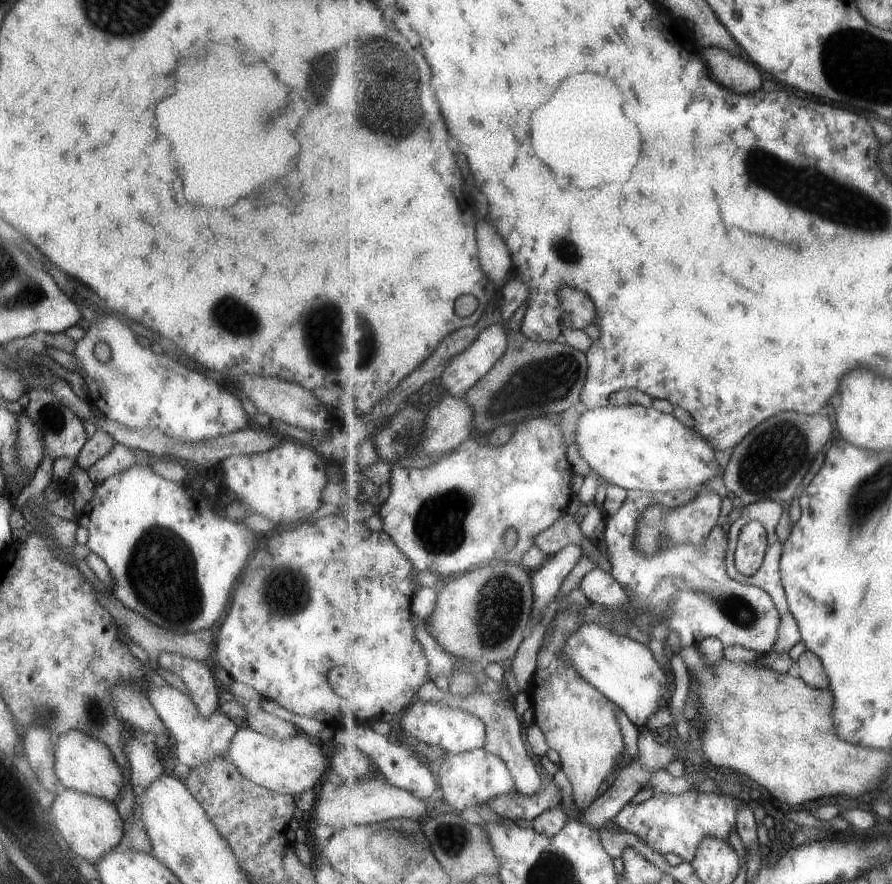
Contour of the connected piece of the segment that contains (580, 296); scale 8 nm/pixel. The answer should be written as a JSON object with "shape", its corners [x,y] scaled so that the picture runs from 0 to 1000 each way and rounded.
{"shape":[[[632,324],[628,328],[628,337],[635,354],[641,359],[643,372],[659,371],[661,367],[668,365],[670,348],[668,348],[668,342],[657,330],[643,324]]]}

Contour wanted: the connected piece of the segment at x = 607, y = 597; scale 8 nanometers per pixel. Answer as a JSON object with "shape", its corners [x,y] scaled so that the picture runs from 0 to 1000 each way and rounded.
{"shape":[[[674,641],[666,643],[655,653],[651,665],[664,682],[689,687],[706,681],[702,666],[695,657]]]}

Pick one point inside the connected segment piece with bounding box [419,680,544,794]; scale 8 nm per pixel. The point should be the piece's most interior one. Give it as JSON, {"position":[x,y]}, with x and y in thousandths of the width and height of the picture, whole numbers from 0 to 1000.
{"position":[566,836]}

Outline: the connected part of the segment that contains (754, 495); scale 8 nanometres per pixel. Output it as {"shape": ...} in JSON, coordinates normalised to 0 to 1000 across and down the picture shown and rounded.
{"shape":[[[872,468],[852,480],[827,507],[818,511],[811,537],[812,546],[834,572],[857,566],[870,566],[879,572],[888,570],[888,566],[897,557],[899,545],[910,532],[917,514],[930,502],[933,493],[935,477],[926,468]]]}

